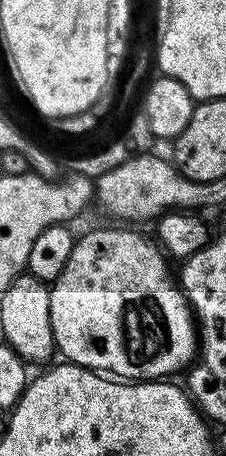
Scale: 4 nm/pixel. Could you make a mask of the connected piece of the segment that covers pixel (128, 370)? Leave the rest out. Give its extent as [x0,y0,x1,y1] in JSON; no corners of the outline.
[50,227,198,379]

